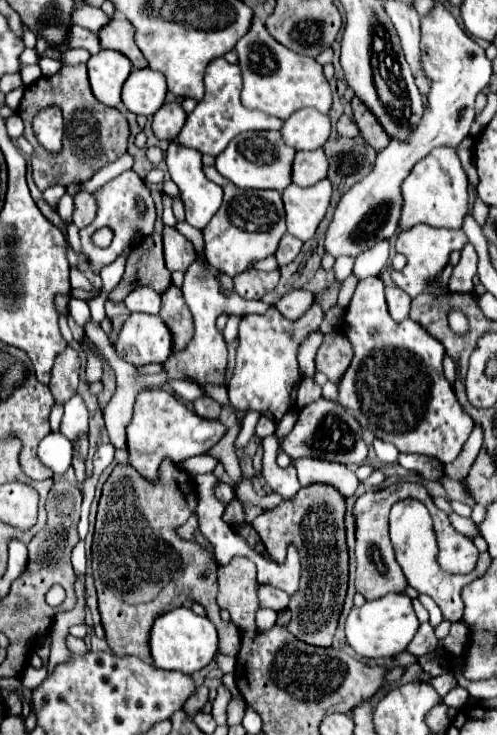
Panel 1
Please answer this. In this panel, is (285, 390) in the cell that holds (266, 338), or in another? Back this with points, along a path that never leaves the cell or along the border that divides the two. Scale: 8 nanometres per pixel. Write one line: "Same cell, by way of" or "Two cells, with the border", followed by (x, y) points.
Same cell, by way of (274, 365)

